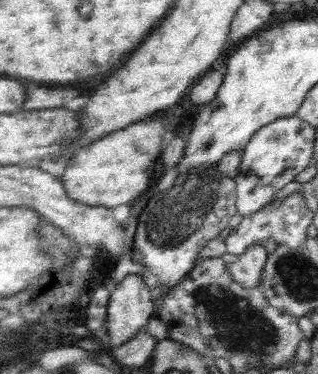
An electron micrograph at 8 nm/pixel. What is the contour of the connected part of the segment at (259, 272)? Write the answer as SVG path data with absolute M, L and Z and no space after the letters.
M258 242L254 244L246 254L236 256L227 252L224 260L231 269L232 276L246 288L258 288L265 280L265 272L270 254L265 244Z

